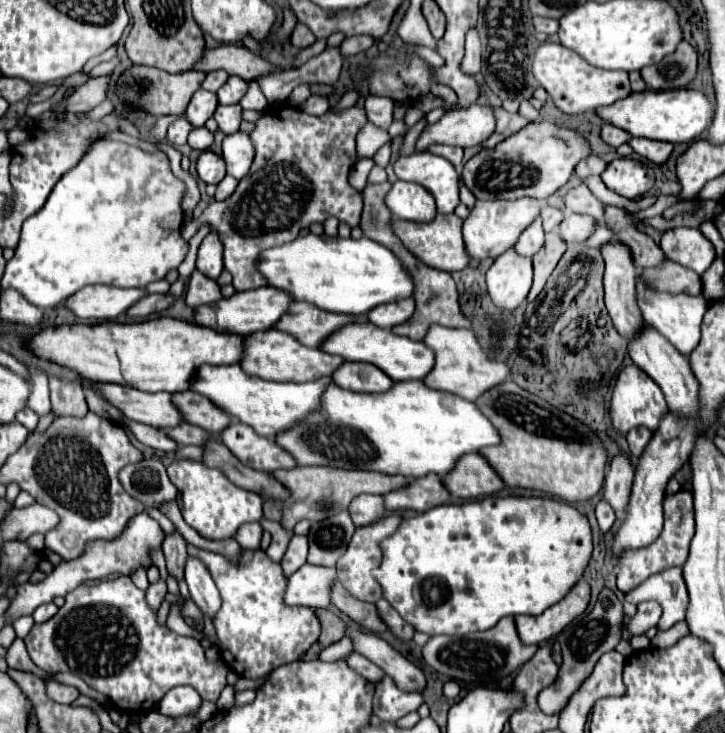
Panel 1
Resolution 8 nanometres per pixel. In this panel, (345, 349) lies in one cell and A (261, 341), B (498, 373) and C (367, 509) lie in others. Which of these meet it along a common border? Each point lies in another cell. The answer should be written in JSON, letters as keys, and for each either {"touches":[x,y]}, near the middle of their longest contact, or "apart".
{"A":{"touches":[332,354]},"B":{"touches":[435,358]},"C":"apart"}

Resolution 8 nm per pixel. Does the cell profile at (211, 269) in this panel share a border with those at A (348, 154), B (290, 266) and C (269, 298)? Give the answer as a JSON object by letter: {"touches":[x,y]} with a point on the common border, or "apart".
{"A":{"touches":[222,247]},"B":"apart","C":"apart"}

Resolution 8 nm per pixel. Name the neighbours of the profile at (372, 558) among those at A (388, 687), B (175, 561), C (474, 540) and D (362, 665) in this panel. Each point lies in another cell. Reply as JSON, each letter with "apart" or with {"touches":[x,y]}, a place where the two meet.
{"A":"apart","B":"apart","C":{"touches":[381,558]},"D":"apart"}

